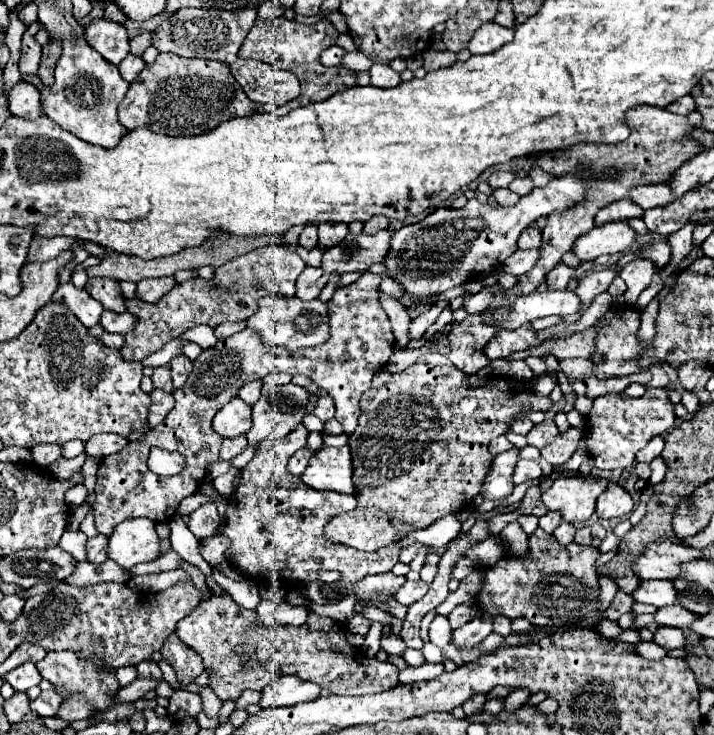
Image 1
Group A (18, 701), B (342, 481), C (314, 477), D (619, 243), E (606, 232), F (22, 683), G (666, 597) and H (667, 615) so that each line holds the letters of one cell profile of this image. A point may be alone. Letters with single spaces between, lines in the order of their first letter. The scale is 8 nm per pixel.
A
B C
D E
F
G
H

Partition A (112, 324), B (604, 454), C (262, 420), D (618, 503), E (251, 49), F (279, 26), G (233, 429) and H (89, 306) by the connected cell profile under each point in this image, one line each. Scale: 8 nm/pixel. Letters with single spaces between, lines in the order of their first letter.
A
B
C
D
E F
G
H

